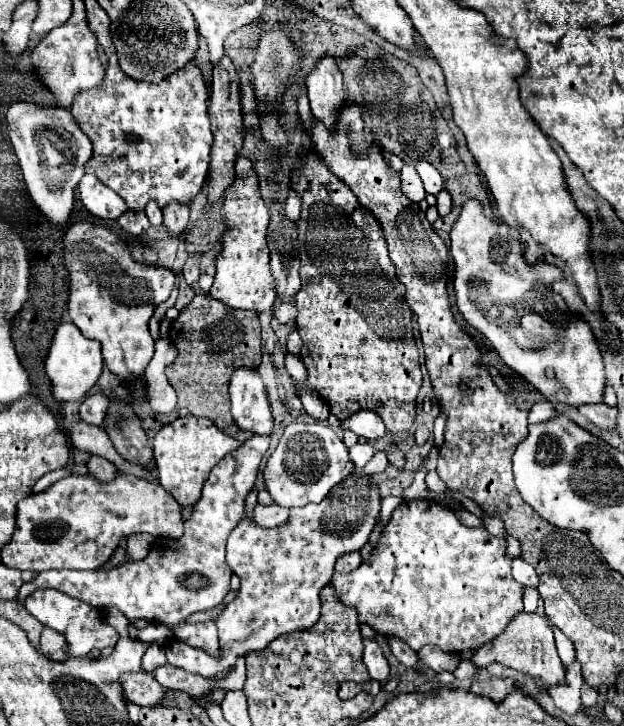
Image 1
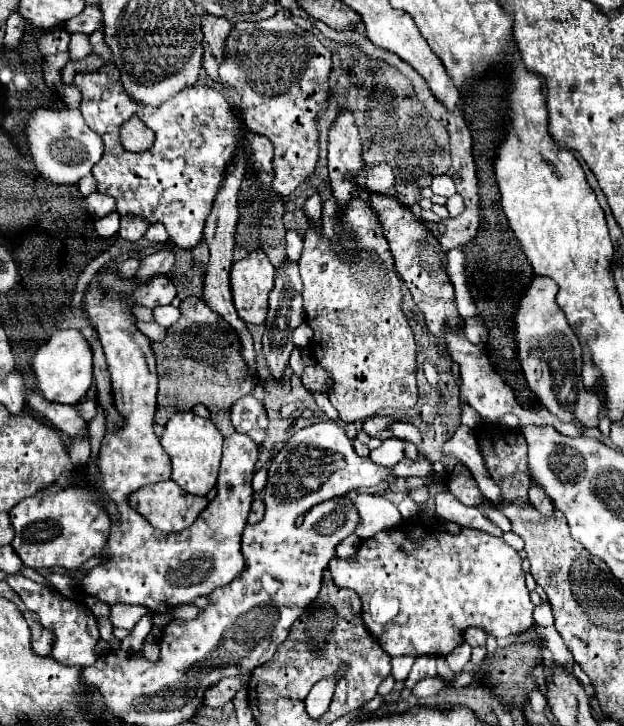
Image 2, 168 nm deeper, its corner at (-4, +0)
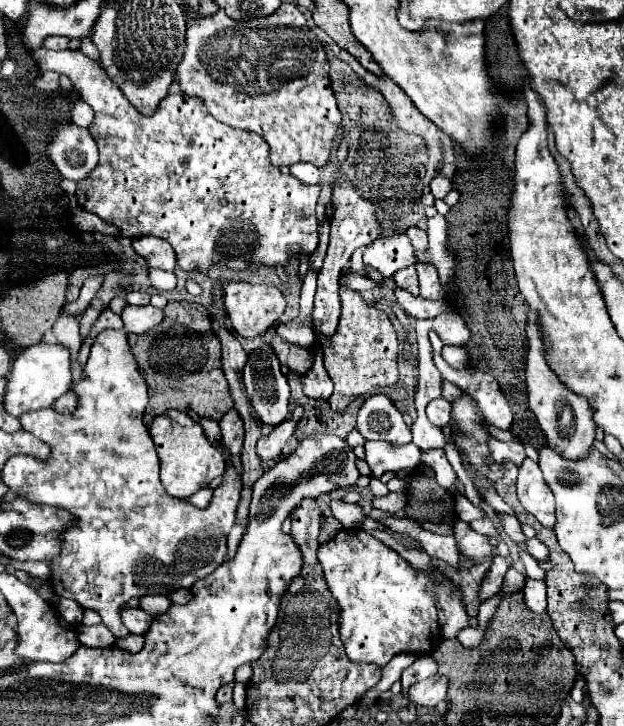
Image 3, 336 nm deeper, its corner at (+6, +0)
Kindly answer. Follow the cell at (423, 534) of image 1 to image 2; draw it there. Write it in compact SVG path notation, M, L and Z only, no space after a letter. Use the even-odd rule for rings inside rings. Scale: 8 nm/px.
M423 517L427 539L423 543L411 543L405 539L409 527L399 525L395 529L379 531L377 535L363 539L357 545L355 555L349 559L331 559L329 571L337 587L353 589L361 599L361 619L367 631L379 641L379 645L391 655L435 655L445 657L461 645L467 627L481 627L495 637L515 635L533 625L533 609L521 559L513 547L501 537L477 529L463 529L461 535L445 535L437 531L437 521Z

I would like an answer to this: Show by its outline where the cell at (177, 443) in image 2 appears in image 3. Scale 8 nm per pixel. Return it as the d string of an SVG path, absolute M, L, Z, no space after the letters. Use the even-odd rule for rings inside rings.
M169 409L163 415L157 415L149 427L149 433L155 441L159 459L161 459L161 483L171 497L185 499L195 491L209 485L211 479L223 473L223 457L221 451L209 443L205 431L197 421L193 421L187 413Z

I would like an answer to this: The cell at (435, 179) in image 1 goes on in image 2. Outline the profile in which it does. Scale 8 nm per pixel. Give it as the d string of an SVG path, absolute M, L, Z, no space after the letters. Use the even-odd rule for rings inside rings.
M439 175L439 177L435 177L433 183L431 183L431 189L433 189L435 195L443 195L443 197L451 197L451 195L457 193L453 179L447 177L447 175Z

